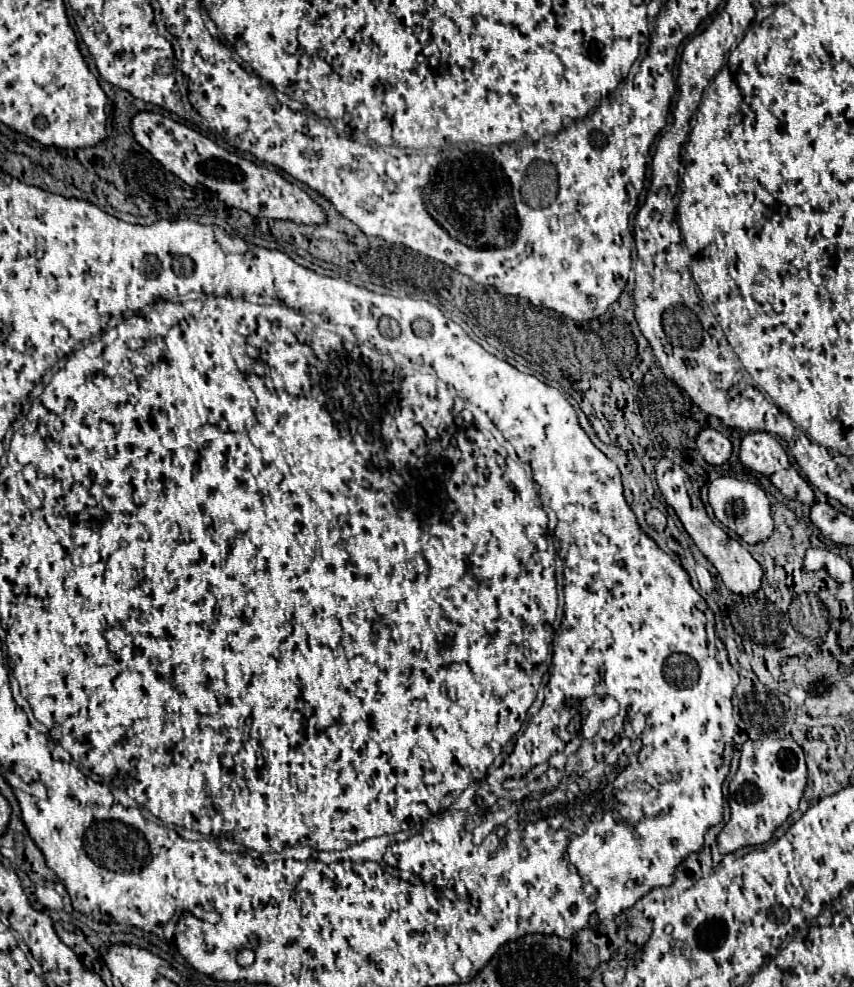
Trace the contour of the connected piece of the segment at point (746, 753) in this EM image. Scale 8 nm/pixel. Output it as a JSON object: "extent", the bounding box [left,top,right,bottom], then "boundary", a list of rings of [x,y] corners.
{"extent":[718,739,806,853],"boundary":[[[748,739],[740,751],[740,767],[730,781],[728,795],[732,815],[718,835],[720,853],[734,853],[746,845],[768,843],[774,829],[798,809],[798,801],[806,787],[804,751],[794,739]]]}

